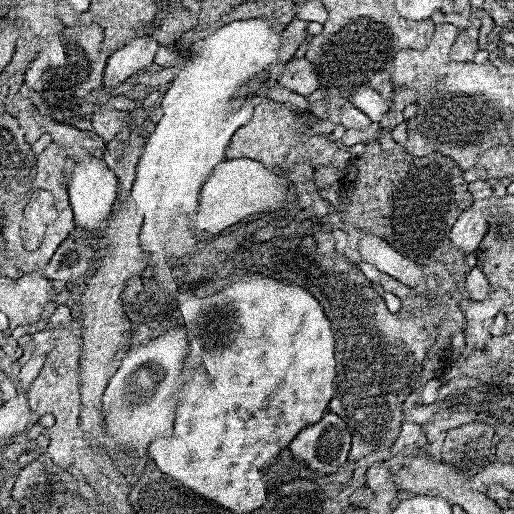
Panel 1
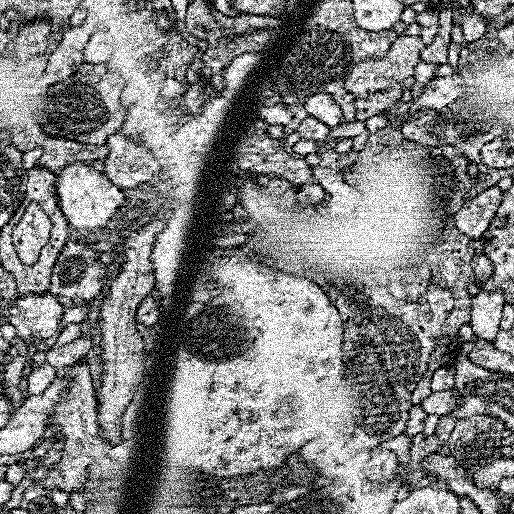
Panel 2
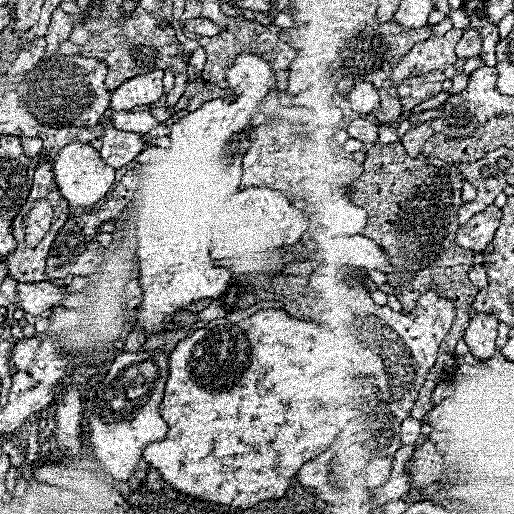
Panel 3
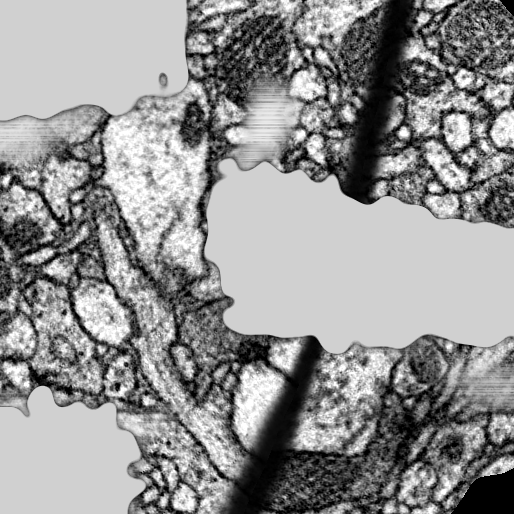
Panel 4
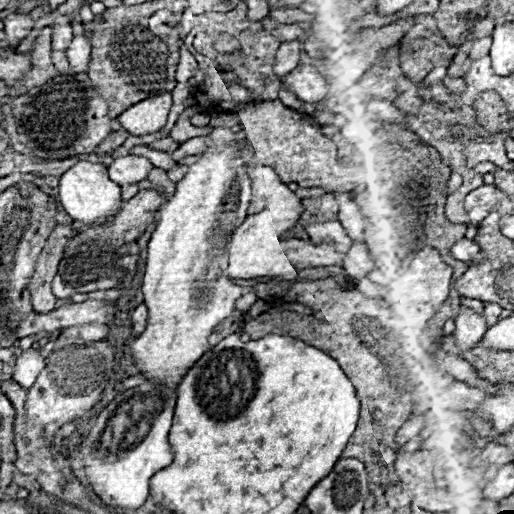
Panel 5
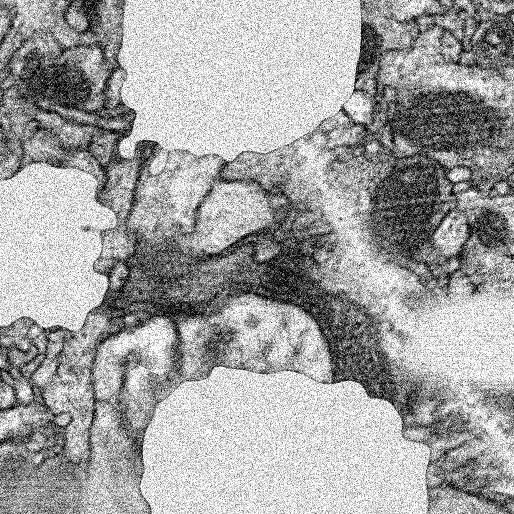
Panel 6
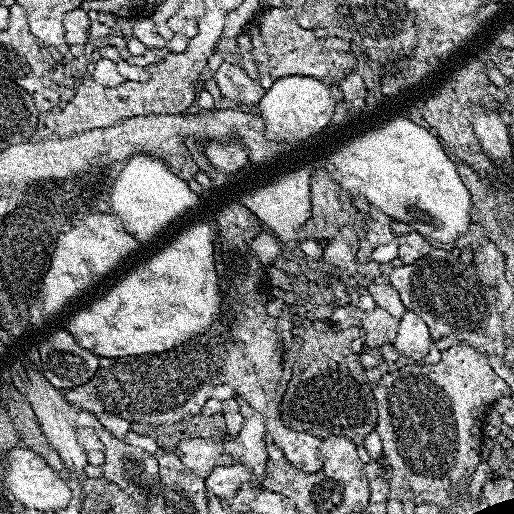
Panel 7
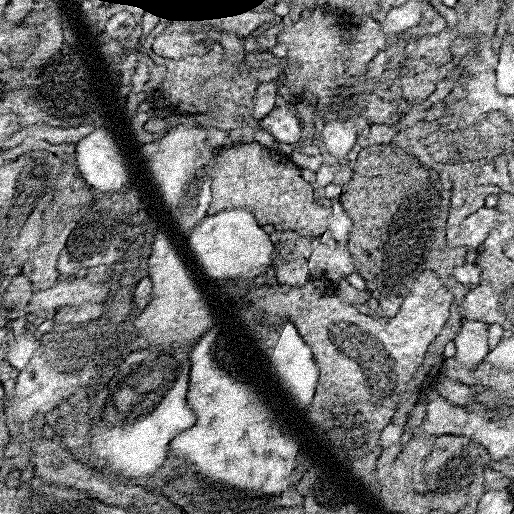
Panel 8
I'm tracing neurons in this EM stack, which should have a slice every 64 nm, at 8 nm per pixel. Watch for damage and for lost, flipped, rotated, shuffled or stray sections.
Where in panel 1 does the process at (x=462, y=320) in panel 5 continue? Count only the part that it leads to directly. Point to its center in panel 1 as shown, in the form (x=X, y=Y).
(x=480, y=314)

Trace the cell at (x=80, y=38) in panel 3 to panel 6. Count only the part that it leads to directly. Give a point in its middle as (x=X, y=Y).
(x=79, y=20)

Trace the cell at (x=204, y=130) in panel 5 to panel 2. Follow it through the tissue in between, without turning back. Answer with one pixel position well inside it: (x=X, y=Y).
(x=133, y=31)

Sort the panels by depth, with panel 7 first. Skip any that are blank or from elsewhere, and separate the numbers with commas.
7, 4, 6, 1, 2, 3, 8, 5

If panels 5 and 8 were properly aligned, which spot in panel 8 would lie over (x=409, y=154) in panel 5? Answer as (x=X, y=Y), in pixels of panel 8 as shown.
(x=409, y=178)

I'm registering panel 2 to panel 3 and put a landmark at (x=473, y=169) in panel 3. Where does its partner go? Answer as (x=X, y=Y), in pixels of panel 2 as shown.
(x=475, y=153)

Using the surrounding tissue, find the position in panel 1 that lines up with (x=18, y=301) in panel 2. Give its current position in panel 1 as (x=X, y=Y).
(x=15, y=287)

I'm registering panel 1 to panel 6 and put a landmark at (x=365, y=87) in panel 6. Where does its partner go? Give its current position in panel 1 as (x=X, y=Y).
(x=381, y=85)

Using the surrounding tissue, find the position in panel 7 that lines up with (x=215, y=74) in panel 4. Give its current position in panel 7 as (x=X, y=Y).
(x=452, y=252)

